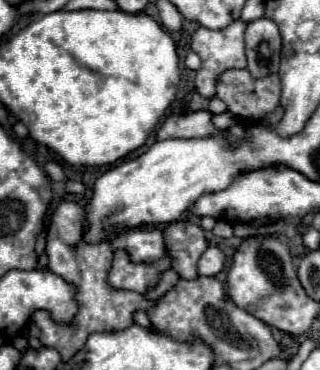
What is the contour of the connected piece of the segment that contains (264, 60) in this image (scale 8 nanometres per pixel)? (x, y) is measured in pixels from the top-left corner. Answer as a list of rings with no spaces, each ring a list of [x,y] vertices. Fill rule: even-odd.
[[[258,18],[246,24],[246,58],[254,78],[278,72],[280,64],[280,32],[272,18]]]

